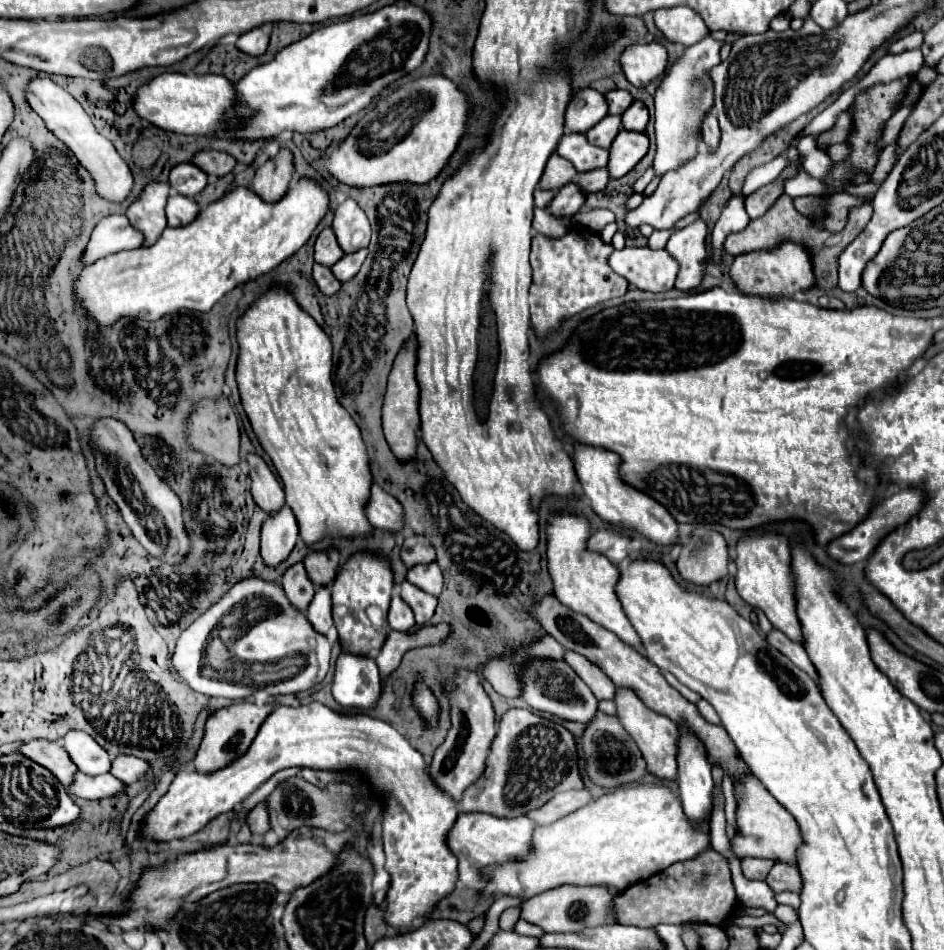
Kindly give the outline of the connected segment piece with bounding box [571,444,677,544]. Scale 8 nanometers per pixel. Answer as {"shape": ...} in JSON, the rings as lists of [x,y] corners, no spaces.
{"shape":[[[573,444],[571,458],[583,492],[591,500],[591,508],[605,522],[635,528],[639,534],[657,544],[671,544],[677,540],[677,522],[673,520],[673,516],[659,502],[653,502],[653,498],[641,494],[641,490],[633,490],[633,486],[625,486],[625,482],[621,482],[621,476],[617,474],[621,458],[617,458],[617,454],[613,454],[611,450],[601,450],[585,444]]]}

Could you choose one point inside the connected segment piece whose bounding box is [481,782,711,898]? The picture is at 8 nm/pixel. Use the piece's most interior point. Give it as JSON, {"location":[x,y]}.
{"location":[626,836]}

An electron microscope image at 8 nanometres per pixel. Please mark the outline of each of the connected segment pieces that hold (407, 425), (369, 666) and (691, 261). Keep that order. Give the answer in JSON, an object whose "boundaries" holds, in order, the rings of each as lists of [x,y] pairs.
{"boundaries":[[[[407,344],[391,370],[389,386],[383,404],[383,432],[393,450],[393,454],[401,460],[411,460],[415,456],[417,446],[417,430],[419,430],[419,384],[415,380],[415,364],[417,364],[417,348],[415,344]]],[[[341,652],[337,658],[333,696],[349,708],[371,708],[379,698],[379,670],[371,656]]],[[[697,216],[689,226],[675,230],[665,250],[677,260],[679,272],[675,280],[677,290],[693,290],[701,284],[707,266],[707,222]]]]}

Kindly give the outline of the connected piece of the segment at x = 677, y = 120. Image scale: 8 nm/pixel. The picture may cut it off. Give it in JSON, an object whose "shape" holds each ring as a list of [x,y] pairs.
{"shape":[[[705,36],[697,46],[685,48],[683,56],[665,72],[661,84],[655,90],[655,138],[657,152],[653,160],[655,176],[663,176],[669,170],[679,170],[697,156],[699,134],[705,114],[713,108],[713,80],[709,76],[711,68],[721,62],[719,50],[723,42]]]}

